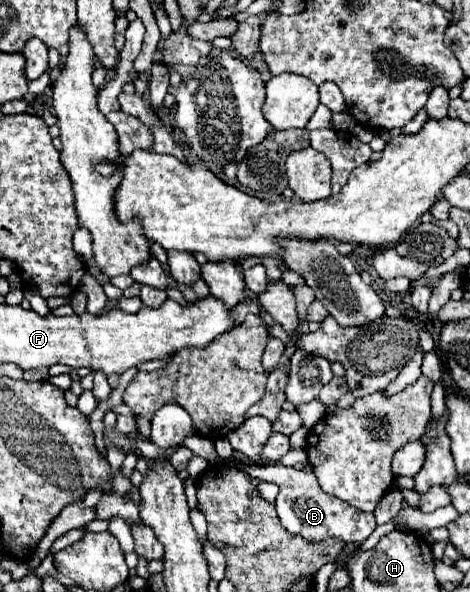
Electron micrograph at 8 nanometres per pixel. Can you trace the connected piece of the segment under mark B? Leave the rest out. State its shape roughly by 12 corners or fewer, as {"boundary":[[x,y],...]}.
{"boundary":[[244,468],[278,484],[276,510],[288,532],[320,542],[362,544],[376,528],[318,486],[312,472]]}

